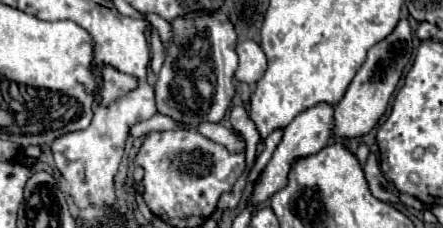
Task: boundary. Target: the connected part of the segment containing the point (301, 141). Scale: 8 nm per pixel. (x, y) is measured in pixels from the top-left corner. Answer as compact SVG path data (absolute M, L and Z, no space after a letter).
M319 104L315 108L309 108L307 112L301 112L283 132L283 140L279 142L279 146L275 148L267 168L263 170L263 174L259 176L257 184L253 186L253 192L247 200L247 204L251 206L259 206L263 204L265 200L269 200L275 192L283 190L287 186L287 176L291 172L291 168L295 166L295 162L299 158L307 158L307 156L313 156L317 154L321 148L325 148L331 140L331 116L333 116L333 106L329 104Z

